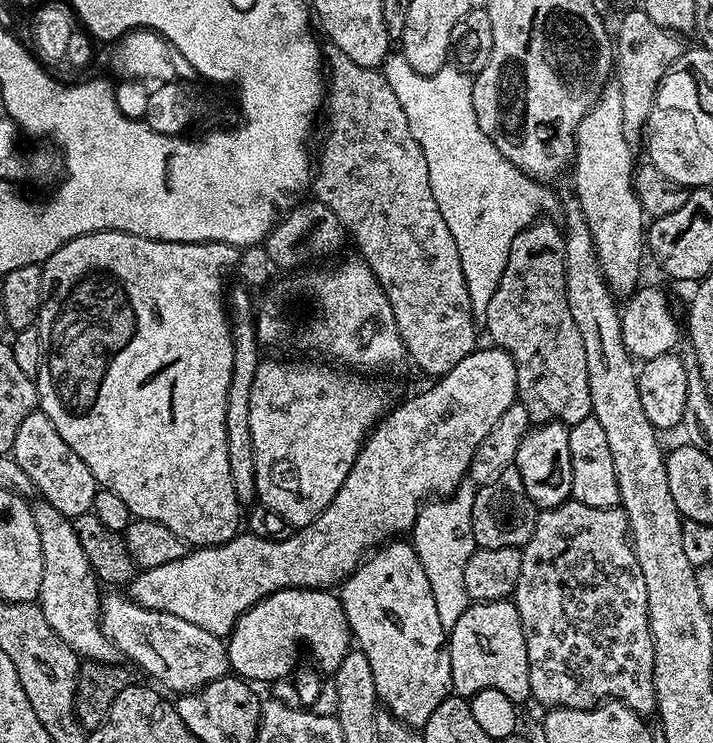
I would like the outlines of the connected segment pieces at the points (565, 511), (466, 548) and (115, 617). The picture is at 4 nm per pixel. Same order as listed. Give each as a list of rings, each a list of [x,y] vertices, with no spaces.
[[[569,499],[567,502],[560,504],[557,508],[550,508],[541,511],[536,518],[534,526],[534,534],[528,539],[527,544],[522,549],[522,574],[518,574],[518,586],[514,593],[514,603],[520,621],[522,622],[522,630],[526,638],[526,658],[530,666],[530,690],[532,691],[531,699],[537,700],[538,703],[544,704],[545,709],[550,708],[591,708],[601,702],[610,700],[619,700],[621,704],[626,705],[630,710],[634,710],[645,718],[651,717],[656,711],[656,691],[654,690],[654,642],[650,634],[650,626],[648,625],[648,603],[646,602],[646,578],[642,578],[642,566],[638,566],[638,558],[632,549],[632,537],[628,530],[628,519],[624,513],[623,507],[607,508],[606,510],[598,510],[594,506],[582,506],[577,500]]]
[[[471,482],[460,484],[450,498],[436,498],[425,503],[410,533],[410,543],[426,570],[430,590],[434,594],[434,606],[438,606],[438,618],[446,630],[462,618],[470,603],[466,594],[466,582],[462,577],[466,570],[466,558],[477,549],[472,533],[472,507],[476,497],[477,485]]]
[[[127,594],[103,597],[100,628],[124,658],[133,660],[146,675],[153,676],[157,685],[165,684],[169,693],[192,692],[229,675],[228,650],[221,637],[194,626],[194,622],[174,618],[174,614],[138,606]]]

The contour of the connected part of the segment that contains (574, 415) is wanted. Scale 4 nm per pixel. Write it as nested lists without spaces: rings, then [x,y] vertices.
[[[537,219],[535,224],[517,231],[506,258],[506,270],[502,270],[502,278],[498,282],[498,290],[494,290],[490,302],[482,309],[482,328],[488,331],[492,339],[489,341],[514,358],[516,395],[519,404],[526,406],[533,425],[549,424],[552,420],[575,422],[592,415],[586,346],[582,346],[578,326],[574,326],[574,314],[570,314],[566,290],[564,234],[559,223],[551,224],[548,220],[551,219]]]

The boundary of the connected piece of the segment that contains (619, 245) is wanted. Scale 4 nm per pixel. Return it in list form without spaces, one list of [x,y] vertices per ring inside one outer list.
[[[612,82],[605,87],[599,102],[582,118],[576,131],[576,154],[574,169],[576,168],[576,188],[574,195],[580,200],[582,214],[586,214],[586,222],[592,231],[598,260],[602,272],[617,297],[627,298],[641,287],[640,267],[646,260],[646,217],[642,206],[636,197],[632,185],[634,163],[632,164],[633,145],[626,142],[626,134],[622,130],[622,94],[619,83]]]

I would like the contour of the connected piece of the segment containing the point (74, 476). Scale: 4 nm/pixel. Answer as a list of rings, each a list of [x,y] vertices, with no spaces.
[[[34,411],[26,414],[22,426],[18,426],[18,434],[14,438],[14,446],[10,453],[12,459],[26,470],[26,478],[30,478],[33,489],[42,500],[69,518],[75,518],[91,512],[92,503],[98,491],[98,485],[94,474],[90,474],[90,466],[66,446],[62,434],[54,430],[54,422],[46,418],[42,411]]]

